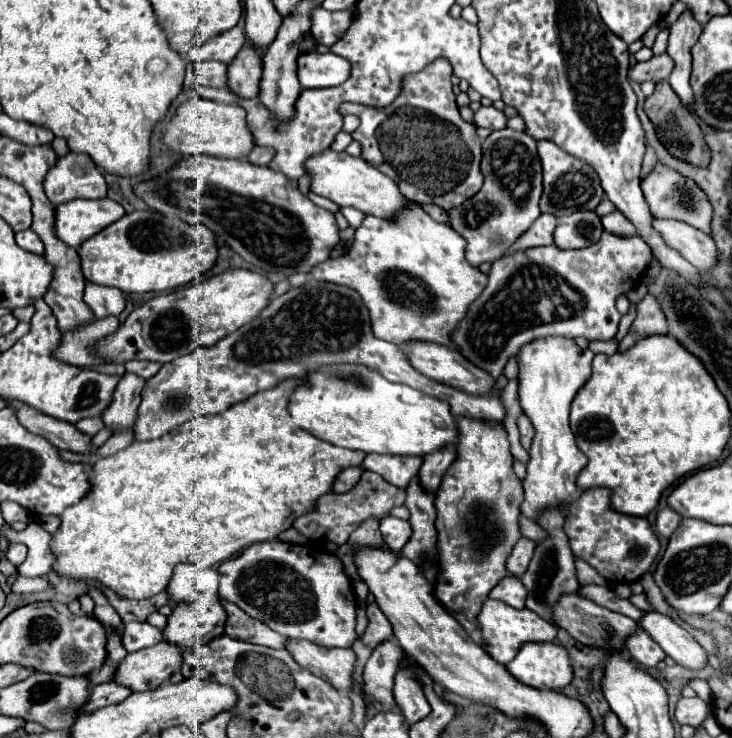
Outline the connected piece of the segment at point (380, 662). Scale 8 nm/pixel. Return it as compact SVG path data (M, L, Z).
M388 639L374 647L366 667L364 667L364 691L372 699L374 711L366 713L366 719L370 719L378 711L392 711L394 697L394 675L400 669L400 661L404 657L404 651L398 647L396 641Z

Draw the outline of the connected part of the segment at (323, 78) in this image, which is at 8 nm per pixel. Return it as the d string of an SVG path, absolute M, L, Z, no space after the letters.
M312 51L298 59L298 79L304 89L338 87L350 77L350 63L334 53Z

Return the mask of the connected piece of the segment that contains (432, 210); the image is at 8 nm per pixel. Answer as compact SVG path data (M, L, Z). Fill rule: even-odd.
M428 203L422 205L422 208L424 211L426 211L434 220L441 222L441 223L449 223L449 217L445 213L445 211L442 211L440 207L437 205L434 205L434 203Z

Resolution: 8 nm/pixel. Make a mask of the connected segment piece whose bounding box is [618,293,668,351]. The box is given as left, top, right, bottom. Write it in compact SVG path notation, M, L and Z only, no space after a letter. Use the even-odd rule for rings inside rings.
M646 295L638 307L636 307L636 319L628 329L628 335L620 341L620 351L626 351L628 347L632 347L636 341L648 337L648 335L656 335L656 333L668 333L668 321L660 309L658 299L654 299L654 295Z

